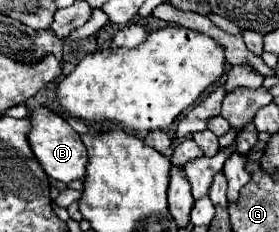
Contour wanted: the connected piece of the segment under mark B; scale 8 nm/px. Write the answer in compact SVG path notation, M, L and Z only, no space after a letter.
M47 107L33 109L29 113L29 121L31 121L31 127L27 131L27 141L29 141L29 147L35 153L37 161L41 163L43 171L61 183L71 183L75 179L83 179L85 167L87 167L87 149L85 149L79 133L73 131L73 127L63 117L49 111Z

